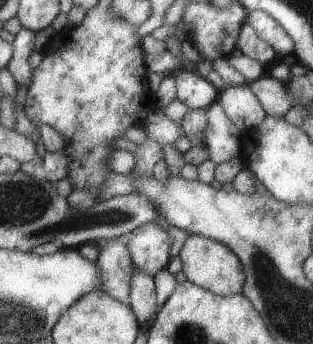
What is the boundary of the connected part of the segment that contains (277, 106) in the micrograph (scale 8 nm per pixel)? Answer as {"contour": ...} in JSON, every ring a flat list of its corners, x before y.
{"contour":[[262,76,248,86,262,104,266,115,284,117,286,112,293,108,286,82,280,82,270,76]]}

